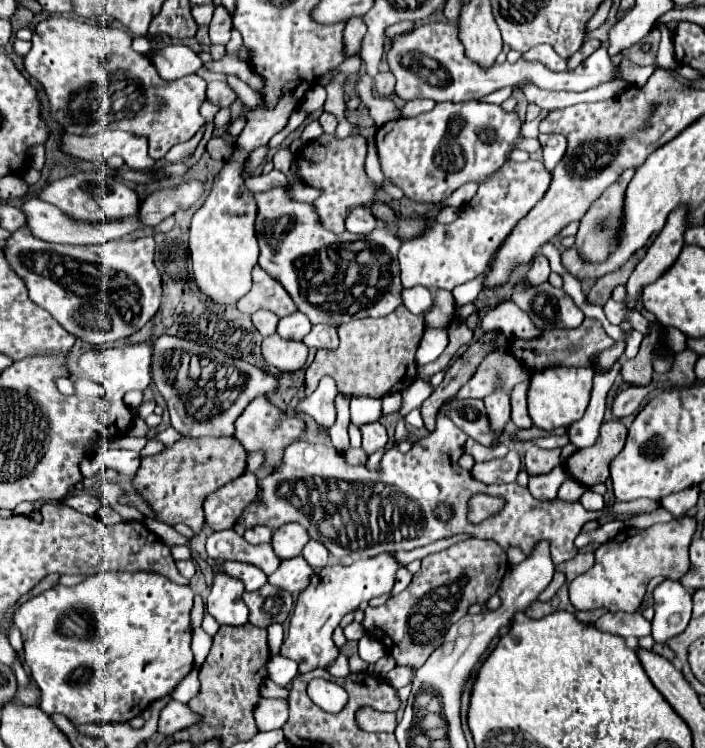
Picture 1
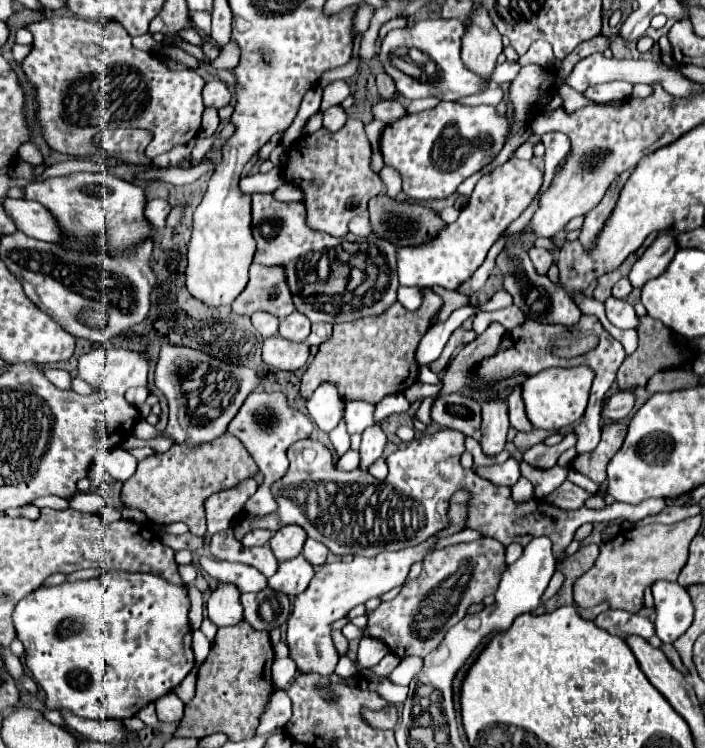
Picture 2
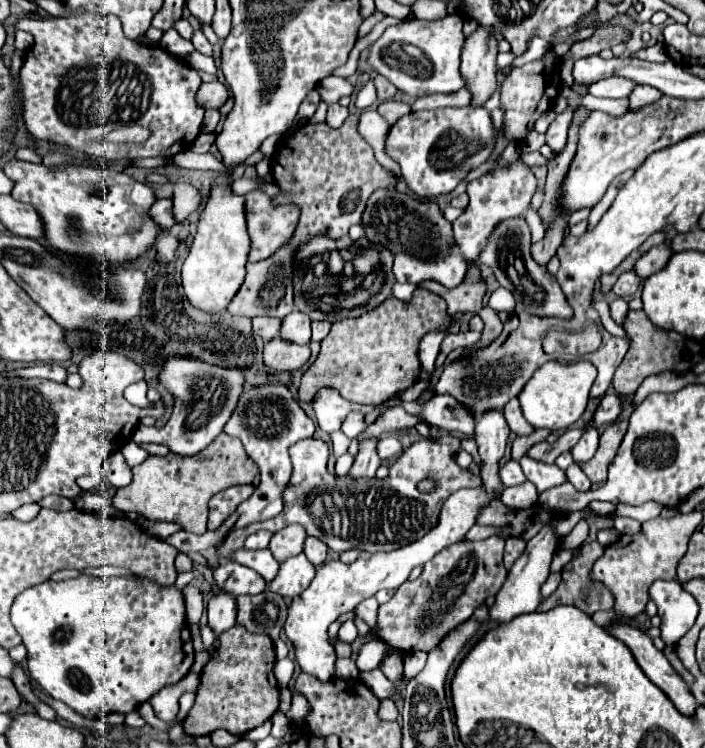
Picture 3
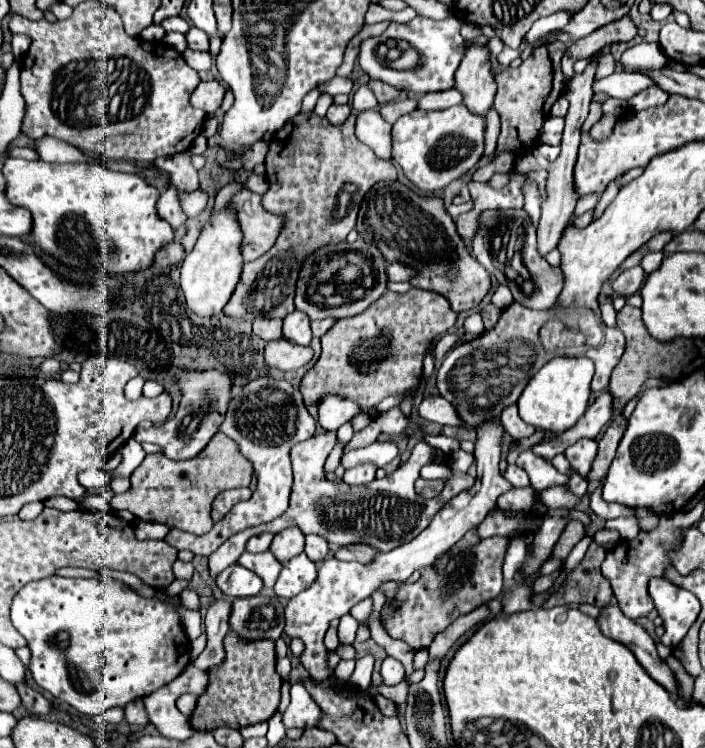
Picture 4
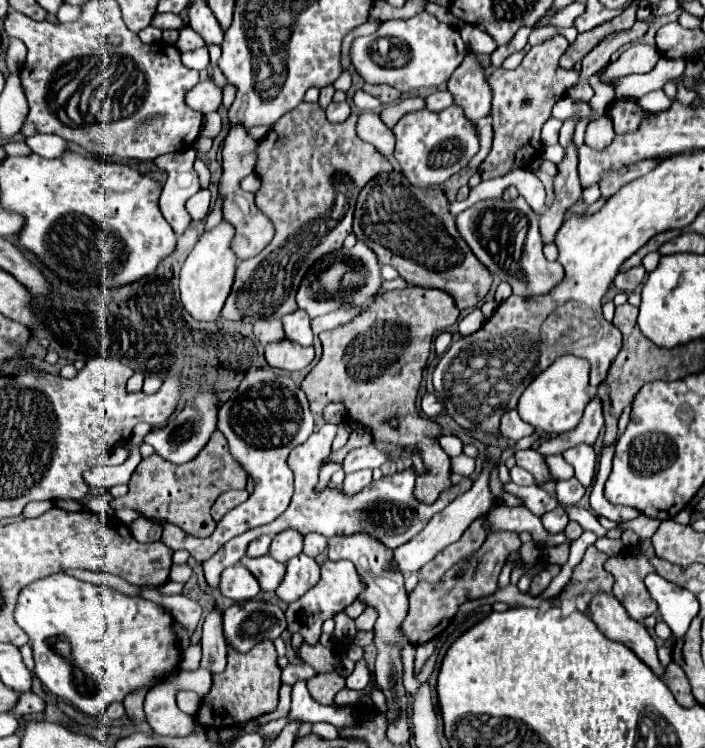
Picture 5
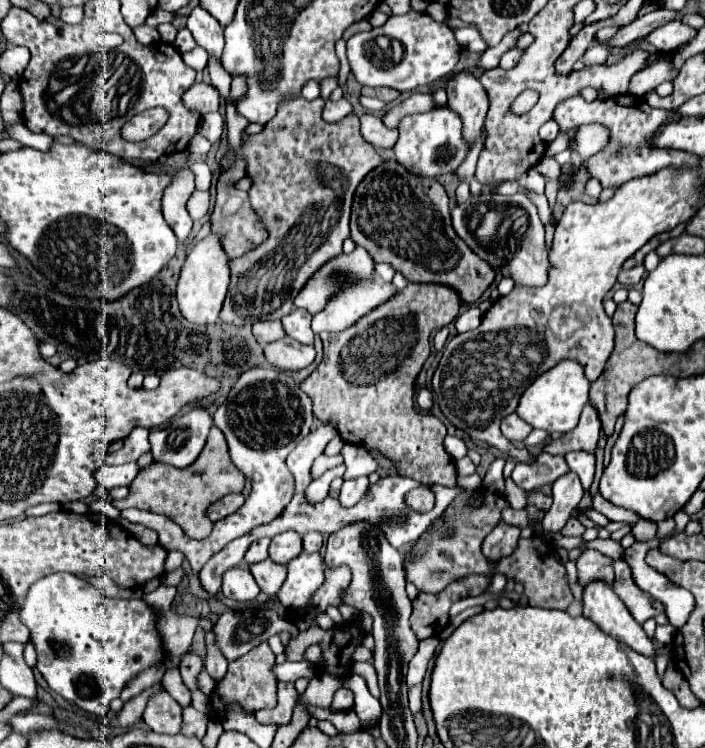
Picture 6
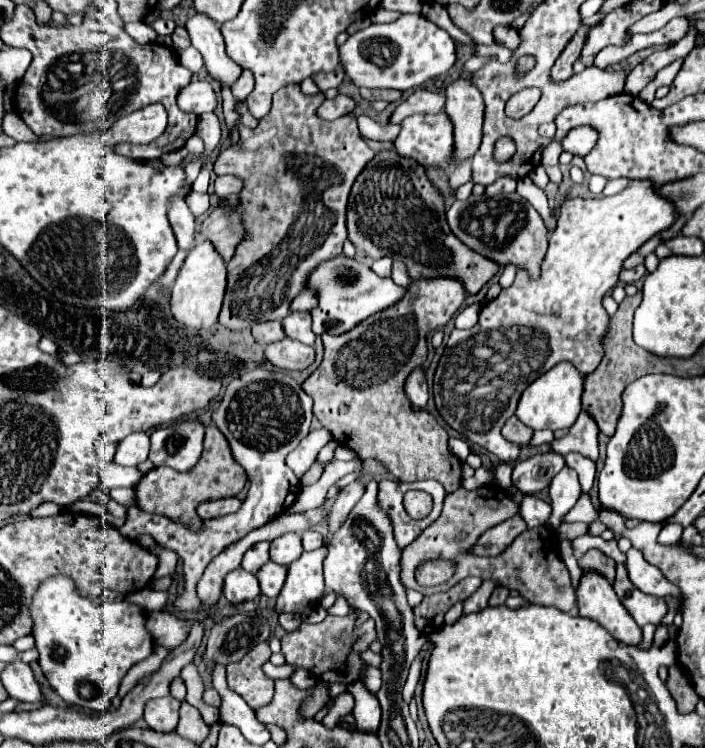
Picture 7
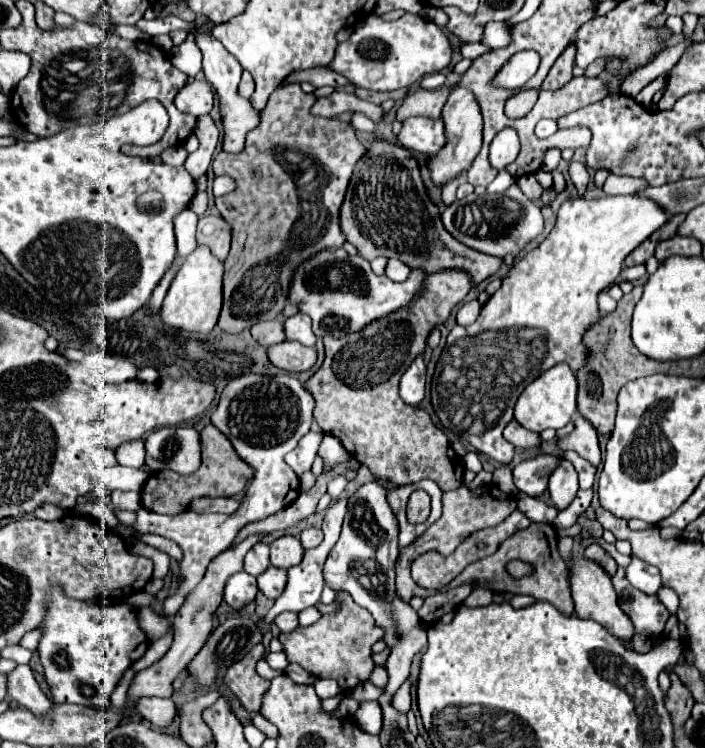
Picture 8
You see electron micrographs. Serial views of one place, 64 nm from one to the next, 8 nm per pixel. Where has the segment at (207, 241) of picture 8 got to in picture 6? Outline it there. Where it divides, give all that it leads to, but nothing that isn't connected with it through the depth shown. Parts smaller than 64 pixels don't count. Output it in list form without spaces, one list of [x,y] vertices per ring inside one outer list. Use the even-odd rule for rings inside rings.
[[[243,160],[236,161],[226,169],[226,172],[220,174],[218,180],[218,198],[216,198],[216,206],[214,212],[210,214],[210,230],[212,234],[220,234],[224,252],[228,254],[230,260],[242,256],[246,250],[258,246],[264,238],[266,238],[266,230],[264,226],[258,222],[256,214],[250,208],[248,202],[248,194],[246,192],[238,192],[236,188],[232,188],[234,184],[246,175],[246,164]]]

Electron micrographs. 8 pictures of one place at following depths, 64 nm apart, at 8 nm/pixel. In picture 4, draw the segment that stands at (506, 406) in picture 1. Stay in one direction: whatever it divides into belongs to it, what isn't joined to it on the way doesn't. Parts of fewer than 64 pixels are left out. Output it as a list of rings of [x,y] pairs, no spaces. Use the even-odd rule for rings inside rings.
[[[498,420],[492,422],[484,422],[478,428],[478,442],[476,442],[476,464],[478,464],[478,478],[476,484],[470,490],[460,492],[458,496],[454,496],[428,524],[426,530],[422,530],[414,540],[386,552],[380,554],[374,562],[370,564],[360,564],[360,562],[342,562],[336,558],[328,558],[320,564],[318,568],[318,578],[316,582],[300,592],[298,596],[294,596],[288,606],[286,606],[286,628],[284,632],[290,638],[300,638],[306,644],[306,650],[302,654],[302,664],[308,668],[310,678],[314,680],[324,680],[328,678],[332,672],[326,668],[326,646],[324,646],[324,634],[328,630],[330,620],[340,618],[344,614],[350,612],[350,608],[372,596],[372,592],[388,582],[388,580],[396,580],[396,582],[404,582],[414,570],[422,570],[426,566],[430,566],[440,554],[444,554],[446,550],[450,550],[472,526],[478,526],[486,514],[496,506],[496,498],[508,490],[512,490],[514,486],[500,476],[498,472],[498,462],[500,462],[500,440],[502,440],[502,426],[498,424]]]

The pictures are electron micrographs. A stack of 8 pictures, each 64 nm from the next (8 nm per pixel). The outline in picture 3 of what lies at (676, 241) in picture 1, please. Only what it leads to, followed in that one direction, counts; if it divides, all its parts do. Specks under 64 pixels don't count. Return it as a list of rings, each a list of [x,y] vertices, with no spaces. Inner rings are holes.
[[[668,242],[662,244],[662,246],[658,246],[658,248],[652,248],[652,250],[648,250],[648,252],[636,262],[634,270],[638,272],[638,276],[640,276],[642,280],[646,280],[648,276],[652,276],[654,272],[658,272],[658,270],[662,270],[662,268],[666,266],[670,254],[672,254],[672,250],[670,250],[670,244],[668,244]]]

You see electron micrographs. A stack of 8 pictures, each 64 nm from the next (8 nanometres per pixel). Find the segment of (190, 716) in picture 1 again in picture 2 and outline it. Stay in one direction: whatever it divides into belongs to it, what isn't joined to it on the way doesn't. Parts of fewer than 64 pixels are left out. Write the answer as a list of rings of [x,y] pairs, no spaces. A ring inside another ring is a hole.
[[[168,692],[164,696],[160,696],[156,702],[156,712],[158,712],[158,718],[162,722],[174,722],[174,720],[180,720],[182,714],[184,714],[184,704],[180,702],[180,698],[174,694],[174,692]]]

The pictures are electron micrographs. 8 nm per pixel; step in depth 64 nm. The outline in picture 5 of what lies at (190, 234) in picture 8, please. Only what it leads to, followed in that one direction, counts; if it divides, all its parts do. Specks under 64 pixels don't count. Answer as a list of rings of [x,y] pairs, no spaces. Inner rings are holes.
[[[192,147],[158,156],[154,160],[160,170],[167,172],[166,184],[159,198],[159,208],[178,236],[182,236],[192,222],[184,204],[192,194],[200,190],[198,175],[193,167],[195,160],[196,152]]]

